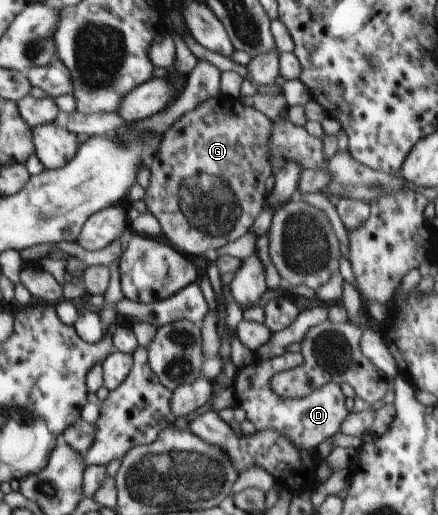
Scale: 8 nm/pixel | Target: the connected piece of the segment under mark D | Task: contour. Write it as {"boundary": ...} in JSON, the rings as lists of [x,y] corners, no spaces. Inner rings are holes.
{"boundary":[[[287,352],[273,359],[257,359],[249,366],[243,366],[236,371],[233,381],[237,404],[247,413],[247,420],[255,424],[257,431],[275,429],[284,434],[286,439],[301,450],[313,450],[320,442],[336,435],[343,424],[347,414],[345,396],[340,385],[333,381],[313,391],[300,399],[281,398],[273,392],[270,380],[277,373],[298,367],[304,362],[301,353]]]}

